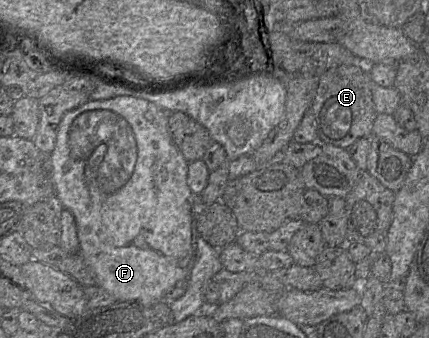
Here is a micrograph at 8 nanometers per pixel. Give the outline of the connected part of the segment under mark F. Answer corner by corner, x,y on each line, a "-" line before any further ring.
116,96
106,100
89,100
78,108
67,111
58,126
55,147
49,155
52,164
54,199
59,207
72,212
79,239
79,253
90,270
95,285
110,293
116,301
137,301
144,305
151,305
163,301
167,294
181,280
188,280
190,272
197,260
196,228
199,206
208,205
200,202
188,184
188,164
173,143
168,132
168,112
155,103
133,96

